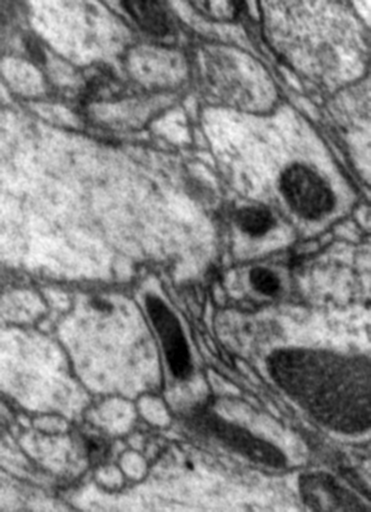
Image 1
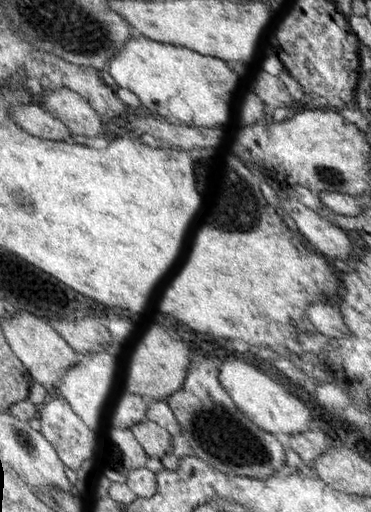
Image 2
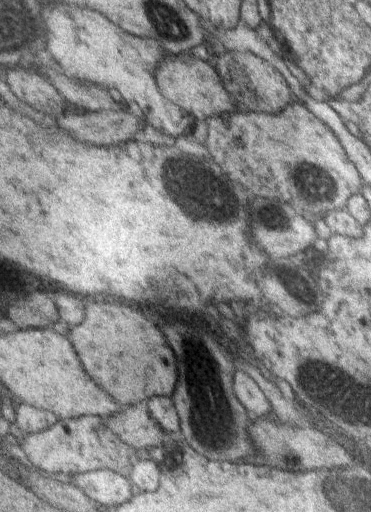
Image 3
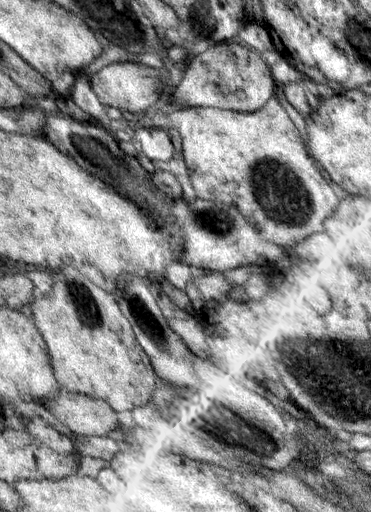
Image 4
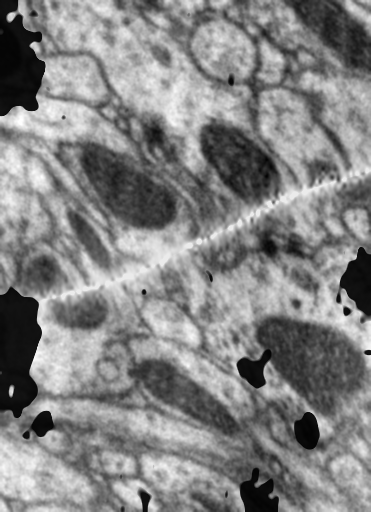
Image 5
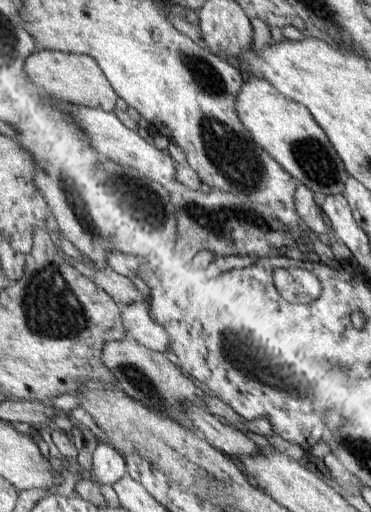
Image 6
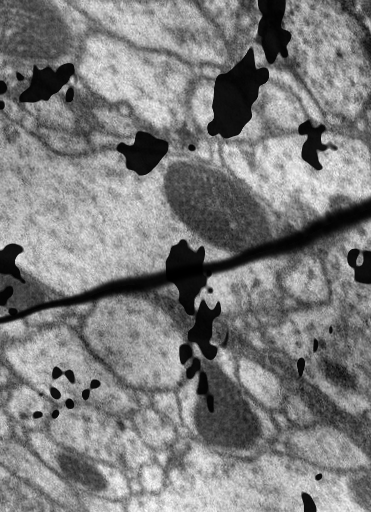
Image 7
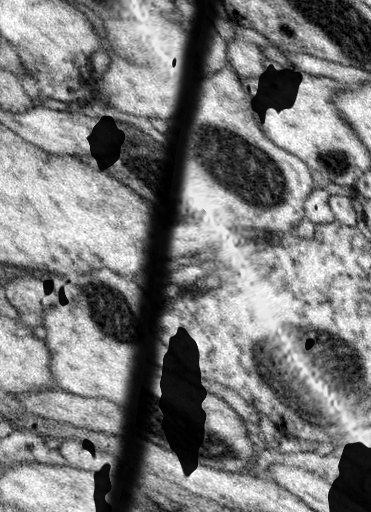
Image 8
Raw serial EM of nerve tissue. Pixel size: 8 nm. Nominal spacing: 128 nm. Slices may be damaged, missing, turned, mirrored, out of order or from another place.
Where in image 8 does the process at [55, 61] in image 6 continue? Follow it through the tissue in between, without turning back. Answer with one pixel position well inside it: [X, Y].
[139, 91]

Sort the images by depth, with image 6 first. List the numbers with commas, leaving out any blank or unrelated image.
6, 5, 8, 4, 1, 3, 7, 2

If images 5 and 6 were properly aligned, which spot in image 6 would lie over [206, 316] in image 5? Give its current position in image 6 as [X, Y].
[190, 332]

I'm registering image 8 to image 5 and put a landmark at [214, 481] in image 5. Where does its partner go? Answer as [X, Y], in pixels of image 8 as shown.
[158, 495]

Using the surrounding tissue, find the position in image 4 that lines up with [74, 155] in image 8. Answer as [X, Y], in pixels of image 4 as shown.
[43, 148]

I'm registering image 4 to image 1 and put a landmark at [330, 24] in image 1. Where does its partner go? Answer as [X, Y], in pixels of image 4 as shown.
[341, 31]

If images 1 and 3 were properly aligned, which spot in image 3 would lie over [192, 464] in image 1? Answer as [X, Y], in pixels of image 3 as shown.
[197, 468]

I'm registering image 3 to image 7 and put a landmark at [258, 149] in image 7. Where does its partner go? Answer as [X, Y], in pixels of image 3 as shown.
[254, 133]

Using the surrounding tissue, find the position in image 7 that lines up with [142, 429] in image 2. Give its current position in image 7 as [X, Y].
[162, 427]

